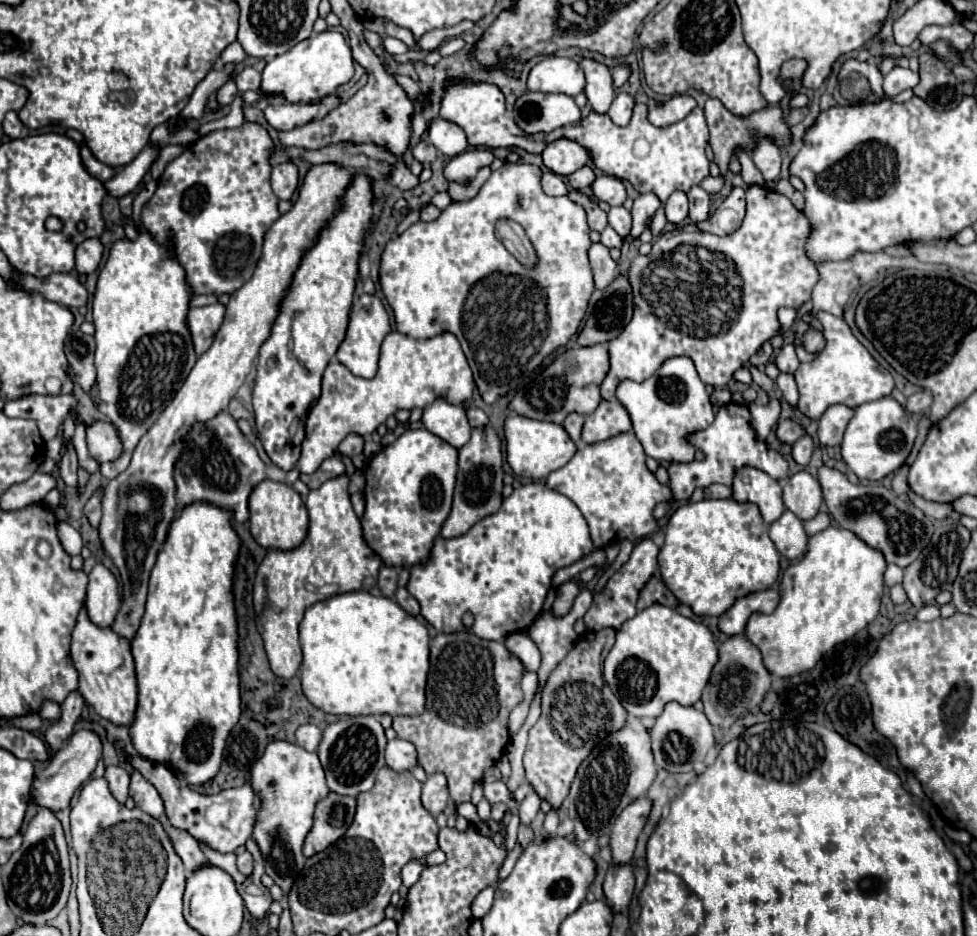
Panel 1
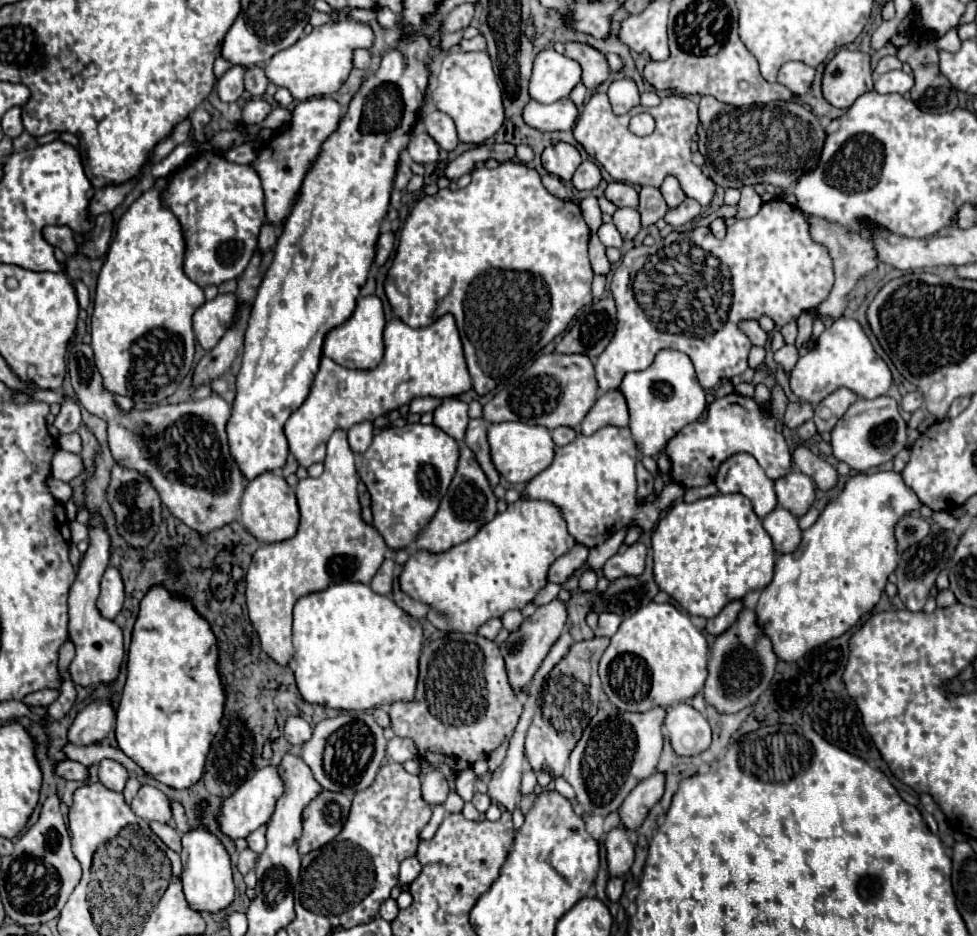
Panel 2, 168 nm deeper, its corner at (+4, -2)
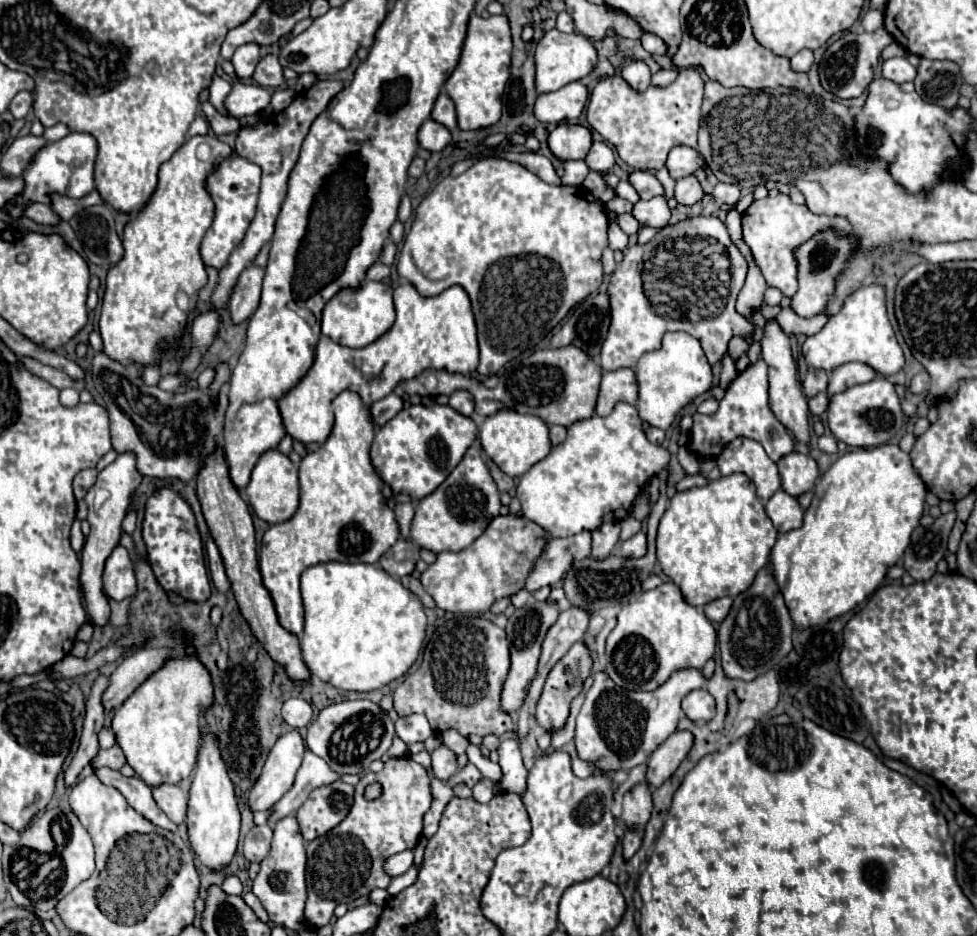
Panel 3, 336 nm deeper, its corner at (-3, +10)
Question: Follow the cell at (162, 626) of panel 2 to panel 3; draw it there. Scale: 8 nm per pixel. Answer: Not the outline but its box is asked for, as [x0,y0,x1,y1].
[113,647,213,787]

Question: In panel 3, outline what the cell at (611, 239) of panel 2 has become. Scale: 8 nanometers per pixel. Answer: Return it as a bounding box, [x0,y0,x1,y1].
[617,213,639,235]

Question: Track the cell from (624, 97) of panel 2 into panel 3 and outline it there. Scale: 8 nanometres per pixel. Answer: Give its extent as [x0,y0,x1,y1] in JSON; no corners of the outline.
[621,61,651,91]

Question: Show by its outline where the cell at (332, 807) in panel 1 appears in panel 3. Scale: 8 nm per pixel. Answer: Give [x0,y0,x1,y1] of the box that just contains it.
[297,781,353,841]

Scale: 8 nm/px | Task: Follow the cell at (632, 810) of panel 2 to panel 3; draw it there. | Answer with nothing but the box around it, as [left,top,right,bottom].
[647,729,693,787]

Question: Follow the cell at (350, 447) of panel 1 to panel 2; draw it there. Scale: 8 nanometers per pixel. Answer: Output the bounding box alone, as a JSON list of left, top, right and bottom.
[348,423,372,455]

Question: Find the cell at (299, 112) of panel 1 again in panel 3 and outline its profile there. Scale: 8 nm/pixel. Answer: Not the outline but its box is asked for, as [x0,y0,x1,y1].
[221,59,271,117]

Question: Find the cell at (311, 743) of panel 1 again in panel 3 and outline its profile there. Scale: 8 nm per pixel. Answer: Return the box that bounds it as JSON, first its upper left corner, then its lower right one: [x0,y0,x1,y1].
[283,697,313,729]

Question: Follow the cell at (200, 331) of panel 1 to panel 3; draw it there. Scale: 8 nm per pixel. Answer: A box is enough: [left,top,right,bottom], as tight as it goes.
[227,267,265,323]

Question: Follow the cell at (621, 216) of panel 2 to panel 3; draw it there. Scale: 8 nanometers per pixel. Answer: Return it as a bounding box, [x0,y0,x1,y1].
[633,197,671,229]

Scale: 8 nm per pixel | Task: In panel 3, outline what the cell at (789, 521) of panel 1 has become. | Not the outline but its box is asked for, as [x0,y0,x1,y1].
[765,489,803,533]

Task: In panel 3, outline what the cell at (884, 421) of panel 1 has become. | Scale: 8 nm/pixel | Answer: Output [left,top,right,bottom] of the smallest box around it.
[827,377,903,447]

